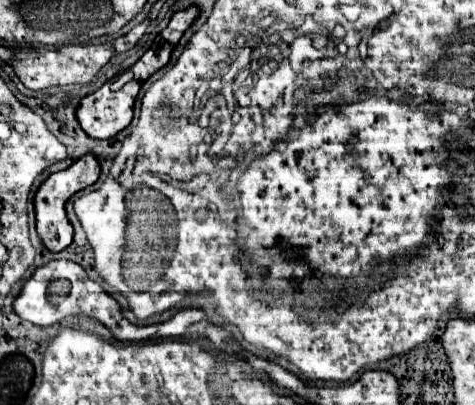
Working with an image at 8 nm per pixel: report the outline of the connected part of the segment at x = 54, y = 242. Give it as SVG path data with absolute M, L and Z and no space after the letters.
M85 155L85 157L77 159L77 161L75 161L71 167L67 167L65 171L51 173L51 175L43 181L43 185L39 187L39 191L37 191L33 203L35 203L35 215L37 215L37 233L39 233L43 245L45 245L49 251L59 253L59 251L63 251L67 245L71 245L71 241L73 241L73 227L71 227L71 223L69 223L67 217L65 217L65 203L67 203L67 199L69 199L73 193L77 193L77 191L81 191L81 189L93 185L97 179L99 179L99 163L97 163L97 159L95 159L93 155Z

